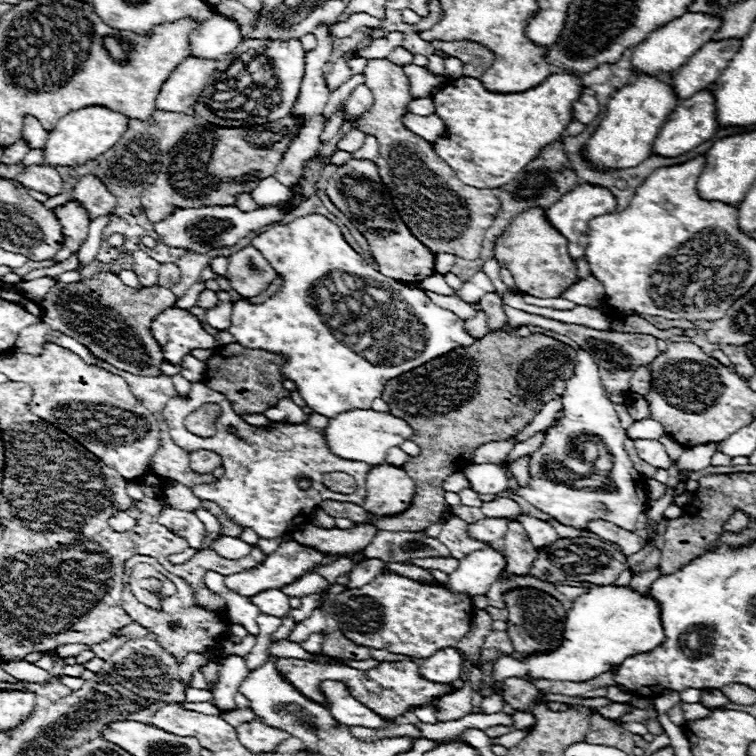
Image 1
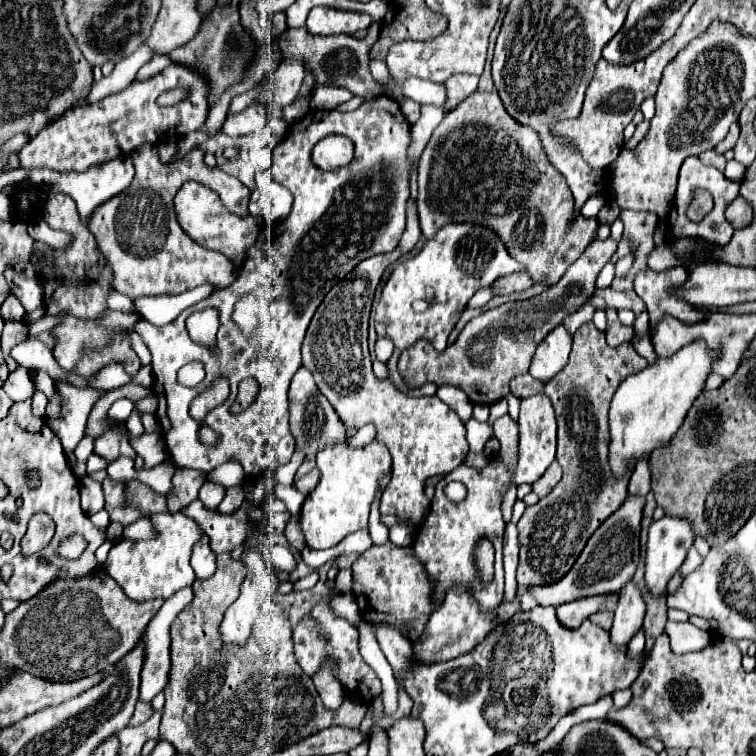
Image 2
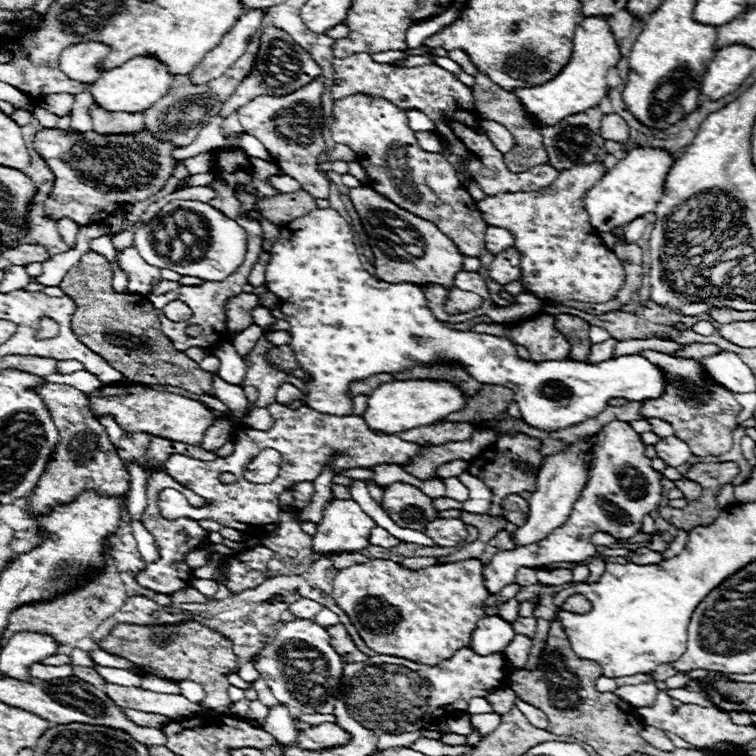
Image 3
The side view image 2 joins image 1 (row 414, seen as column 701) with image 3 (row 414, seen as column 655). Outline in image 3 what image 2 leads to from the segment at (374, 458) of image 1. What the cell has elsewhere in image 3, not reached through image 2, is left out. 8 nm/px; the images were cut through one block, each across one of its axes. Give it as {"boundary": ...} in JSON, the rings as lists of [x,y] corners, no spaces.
{"boundary":[[[394,380],[382,384],[368,396],[368,408],[362,414],[364,422],[372,432],[398,434],[416,426],[428,426],[436,420],[458,412],[466,404],[466,394],[462,388],[448,380]]]}

